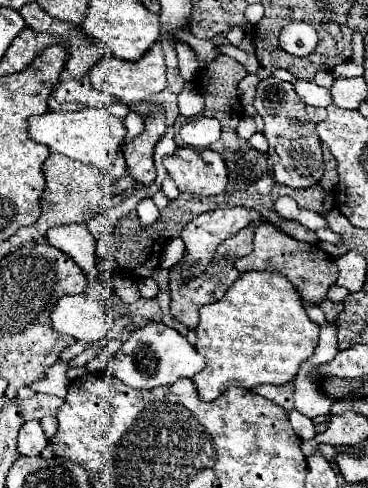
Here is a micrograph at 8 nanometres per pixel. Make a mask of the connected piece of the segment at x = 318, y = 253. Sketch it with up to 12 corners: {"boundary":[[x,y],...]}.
{"boundary":[[266,223],[234,267],[282,273],[302,307],[320,305],[338,277],[318,245]]}

